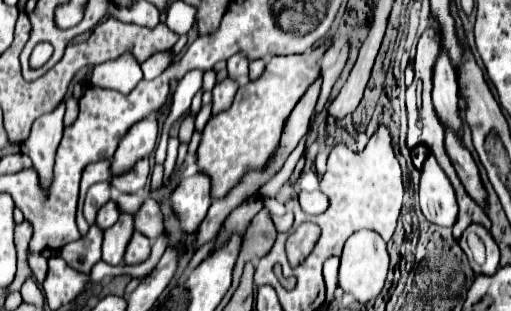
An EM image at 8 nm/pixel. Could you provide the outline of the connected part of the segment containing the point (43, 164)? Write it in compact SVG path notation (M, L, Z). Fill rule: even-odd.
M60 102L58 108L54 108L52 112L40 116L32 124L30 136L20 144L22 152L28 154L34 162L42 190L48 190L50 184L52 184L54 156L56 156L56 148L60 144L62 130L64 130L64 126L62 126L62 118L64 118L62 104L64 102Z

